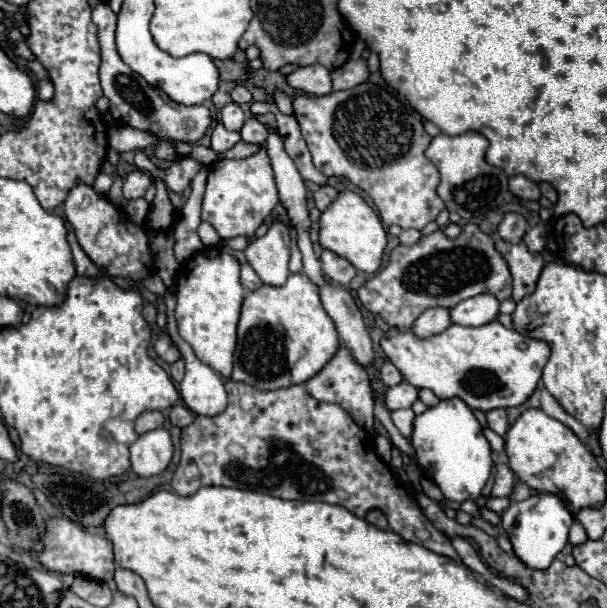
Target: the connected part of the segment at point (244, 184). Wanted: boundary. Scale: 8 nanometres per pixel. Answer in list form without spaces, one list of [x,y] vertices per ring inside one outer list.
[[[259,154],[249,156],[245,160],[223,158],[209,166],[201,220],[209,222],[223,240],[235,236],[251,238],[255,230],[265,222],[265,218],[271,216],[275,206],[277,206],[277,194],[273,178],[267,168],[267,158],[261,158]]]

